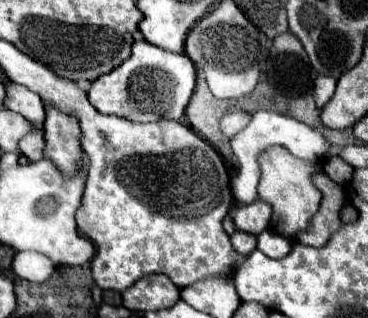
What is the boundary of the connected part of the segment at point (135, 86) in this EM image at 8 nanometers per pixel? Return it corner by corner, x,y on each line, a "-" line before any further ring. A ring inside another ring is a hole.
136,40
130,58
118,66
118,70
102,74
102,78
92,82
88,98
98,112
118,114
132,122
154,122
162,118
178,120
194,92
194,80
196,70
186,54
174,54
146,40

